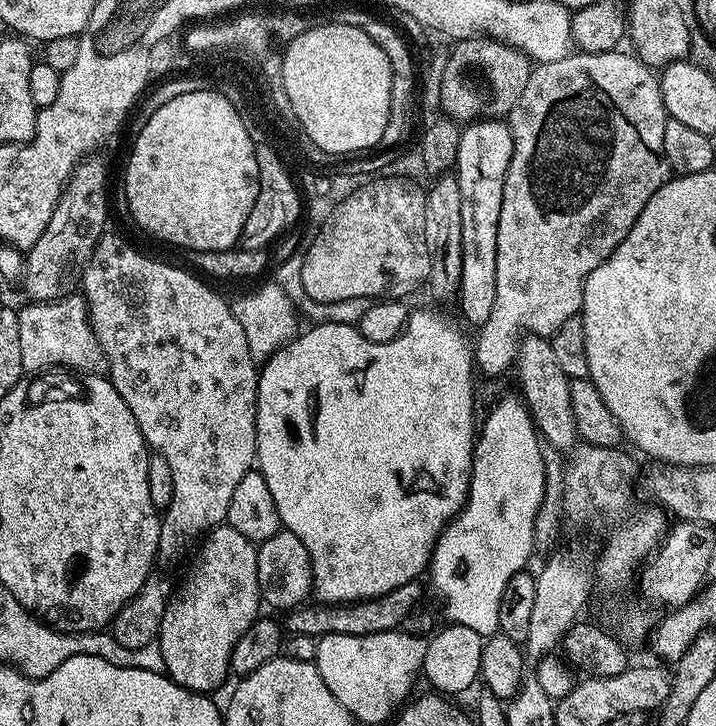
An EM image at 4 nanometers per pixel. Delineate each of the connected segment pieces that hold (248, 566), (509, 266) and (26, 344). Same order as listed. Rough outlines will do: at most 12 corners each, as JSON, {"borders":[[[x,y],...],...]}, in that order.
{"borders":[[[225,522],[168,597],[168,679],[211,694],[261,615],[255,543]],[[639,56],[536,64],[508,113],[496,305],[513,367],[670,179]],[[83,295],[19,309],[25,373],[105,367]]]}

